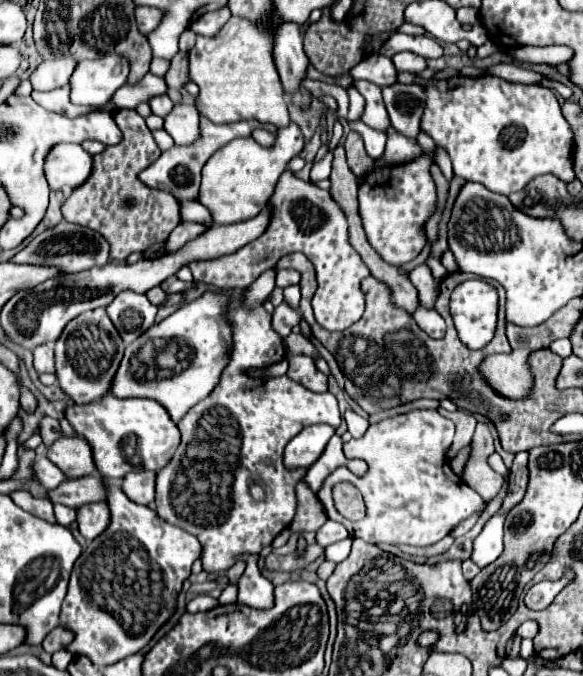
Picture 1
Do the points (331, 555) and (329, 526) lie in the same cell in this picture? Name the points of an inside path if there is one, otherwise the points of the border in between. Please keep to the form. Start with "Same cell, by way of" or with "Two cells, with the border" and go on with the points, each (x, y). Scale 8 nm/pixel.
Two cells, with the border (325, 548), (336, 542), (342, 541), (345, 538), (348, 538), (349, 535)

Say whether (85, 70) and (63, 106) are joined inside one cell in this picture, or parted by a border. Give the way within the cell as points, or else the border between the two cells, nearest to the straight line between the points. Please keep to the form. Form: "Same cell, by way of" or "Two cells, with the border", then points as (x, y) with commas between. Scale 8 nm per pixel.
Two cells, with the border (69, 84), (70, 101), (74, 105), (83, 106), (83, 108), (93, 108)

